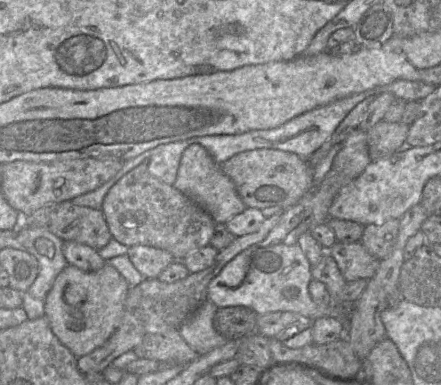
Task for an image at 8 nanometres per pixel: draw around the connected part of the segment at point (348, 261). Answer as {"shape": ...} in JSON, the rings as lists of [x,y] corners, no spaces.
{"shape":[[[361,242],[336,243],[327,253],[335,260],[347,283],[358,279],[371,279],[378,270],[380,260],[374,258]]]}

